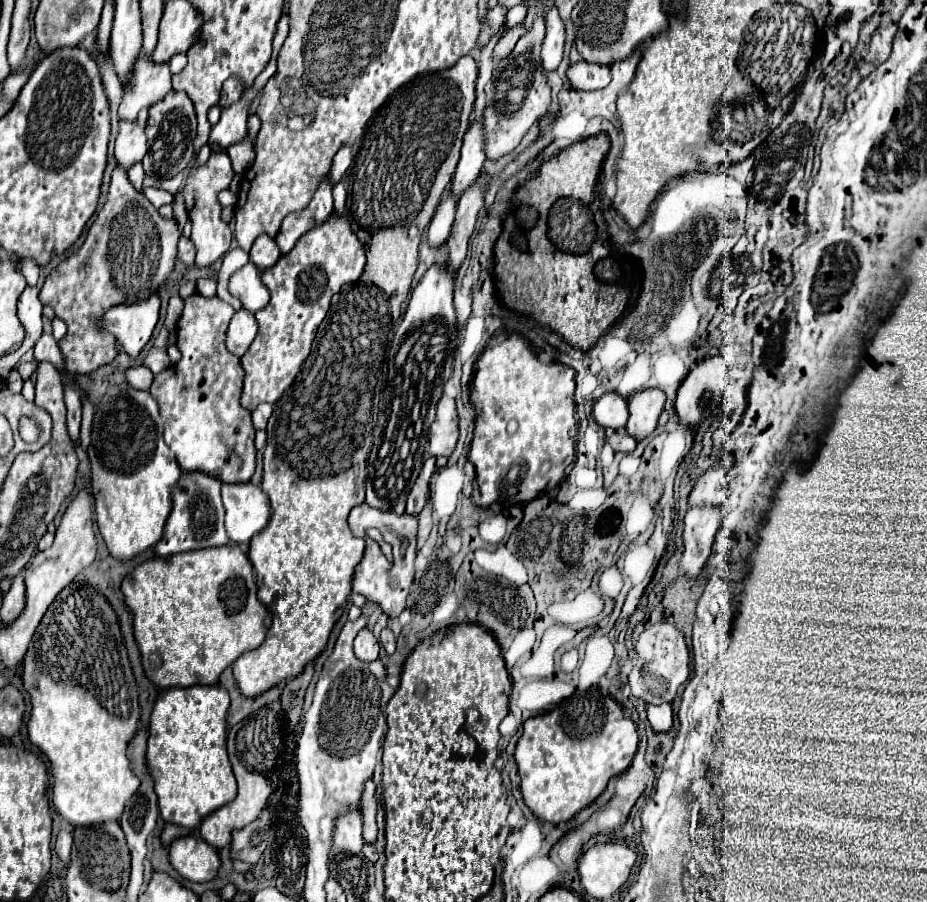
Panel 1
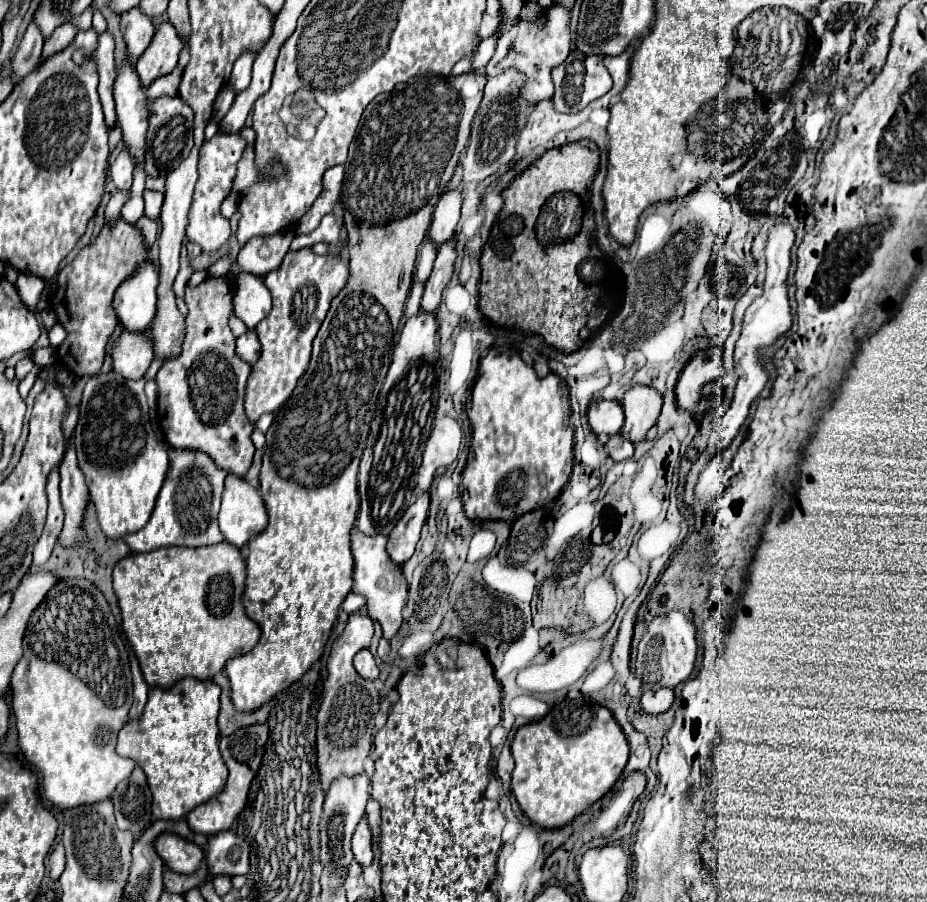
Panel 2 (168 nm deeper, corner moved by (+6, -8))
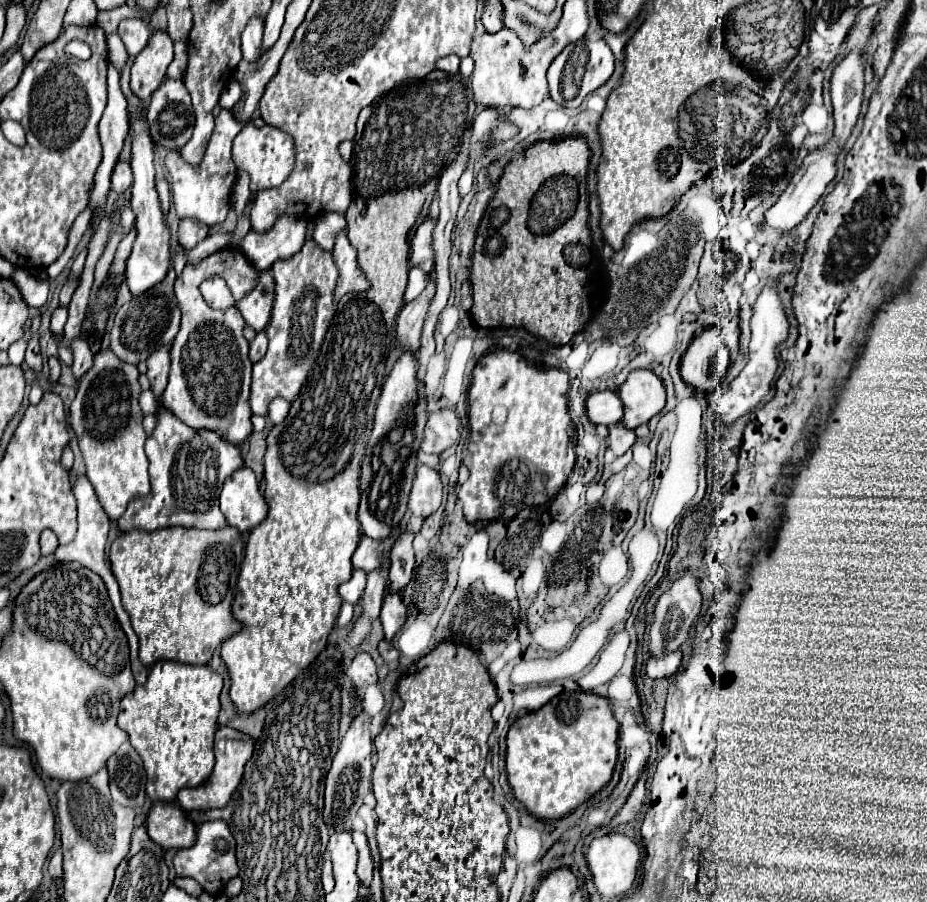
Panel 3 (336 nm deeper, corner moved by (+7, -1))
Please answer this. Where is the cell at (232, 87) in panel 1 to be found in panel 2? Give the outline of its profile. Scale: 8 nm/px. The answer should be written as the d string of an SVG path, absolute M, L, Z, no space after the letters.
M246 52L246 56L240 56L240 60L236 60L232 76L230 76L230 86L232 86L234 92L244 90L248 86L250 72L252 72L252 62L254 62L254 56L248 54L248 52Z

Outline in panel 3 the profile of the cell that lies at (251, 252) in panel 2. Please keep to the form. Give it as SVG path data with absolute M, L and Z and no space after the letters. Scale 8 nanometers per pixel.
M283 215L269 231L249 231L241 241L241 251L259 271L271 269L279 259L293 257L301 251L307 235L307 219L297 215Z

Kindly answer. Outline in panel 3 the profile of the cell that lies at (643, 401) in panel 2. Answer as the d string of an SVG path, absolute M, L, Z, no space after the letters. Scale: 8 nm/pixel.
M635 369L627 375L627 381L617 389L623 405L625 405L625 415L621 419L621 423L627 427L627 429L635 429L643 423L647 423L653 415L657 415L663 407L665 407L665 385L663 381L651 371L651 369Z

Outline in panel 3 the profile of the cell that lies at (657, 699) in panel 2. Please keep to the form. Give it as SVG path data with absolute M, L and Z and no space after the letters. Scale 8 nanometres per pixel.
M671 651L665 653L661 657L649 657L647 661L647 675L653 679L661 679L661 677L671 677L681 663L681 651Z

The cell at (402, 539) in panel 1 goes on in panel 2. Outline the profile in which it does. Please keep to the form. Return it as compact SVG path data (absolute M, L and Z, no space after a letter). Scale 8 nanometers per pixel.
M356 524L350 530L350 544L352 544L352 556L354 556L354 594L362 594L366 598L366 608L372 620L380 622L384 638L390 640L400 624L402 624L402 608L406 606L408 598L408 584L402 572L402 566L398 566L390 554L386 552L388 536L366 536L356 528Z

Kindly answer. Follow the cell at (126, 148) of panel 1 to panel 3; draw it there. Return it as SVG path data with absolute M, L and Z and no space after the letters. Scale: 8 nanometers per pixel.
M119 161L113 169L111 175L111 183L113 183L113 191L115 193L125 193L131 185L133 185L133 173L131 173L131 165Z

